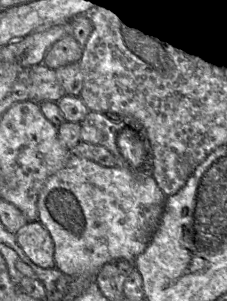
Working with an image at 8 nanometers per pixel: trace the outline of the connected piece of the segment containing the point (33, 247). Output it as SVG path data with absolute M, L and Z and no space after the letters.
M39 221L27 223L16 237L20 247L34 264L46 269L56 268L53 239Z

